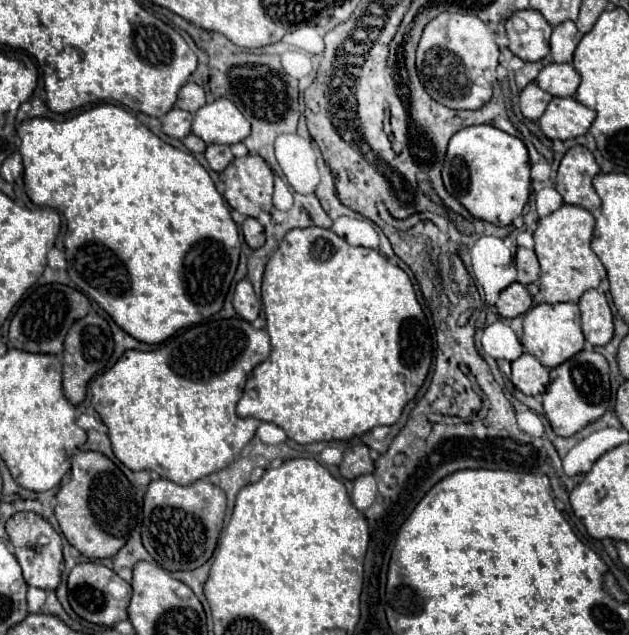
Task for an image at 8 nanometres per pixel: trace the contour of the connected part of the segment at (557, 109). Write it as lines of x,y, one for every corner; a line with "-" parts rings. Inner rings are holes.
552,97
538,125
548,139
568,141
586,135
594,119
596,113
578,103
574,97

